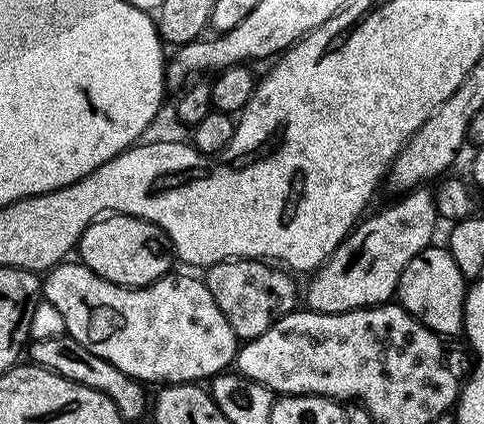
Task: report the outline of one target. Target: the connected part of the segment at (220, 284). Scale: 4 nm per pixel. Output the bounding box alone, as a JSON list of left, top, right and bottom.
[203,259,299,341]

